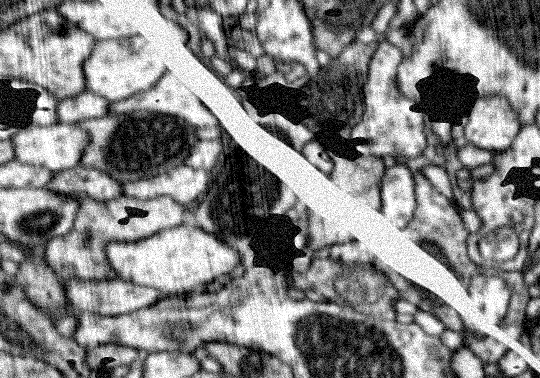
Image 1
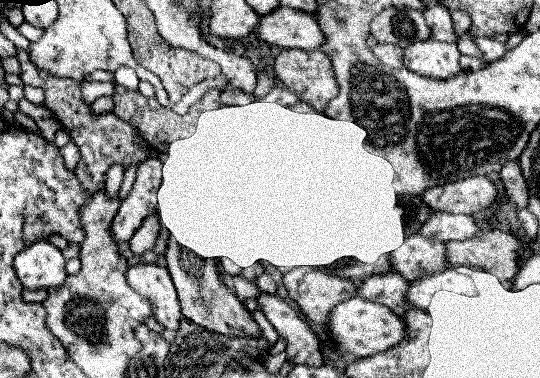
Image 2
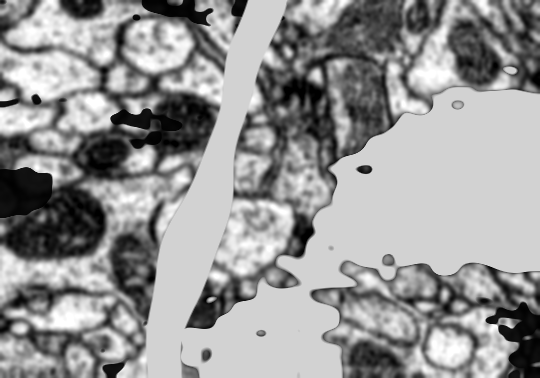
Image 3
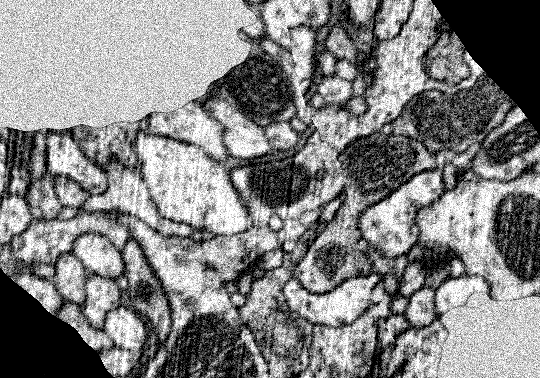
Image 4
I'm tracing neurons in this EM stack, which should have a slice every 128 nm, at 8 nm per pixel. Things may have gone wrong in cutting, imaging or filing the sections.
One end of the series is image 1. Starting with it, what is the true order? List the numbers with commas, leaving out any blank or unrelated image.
1, 4, 3, 2

